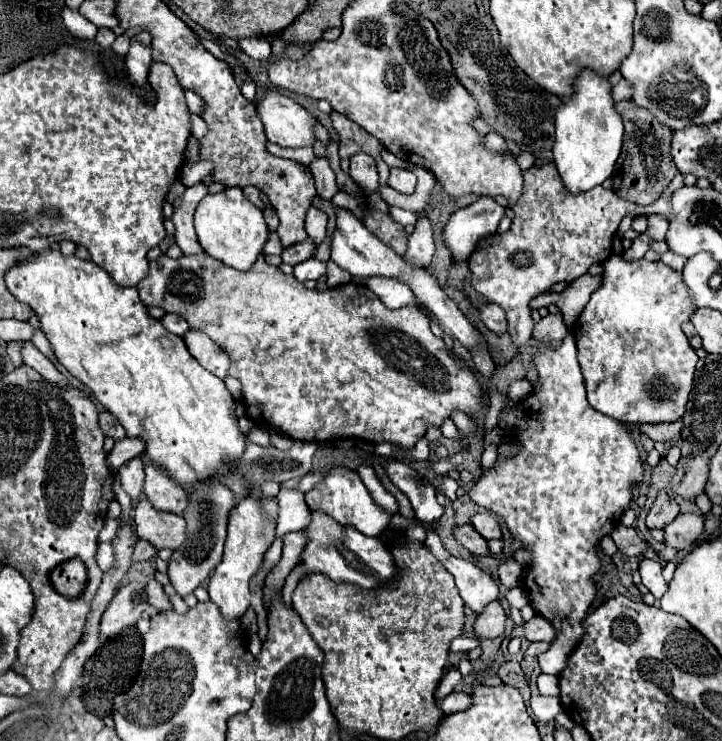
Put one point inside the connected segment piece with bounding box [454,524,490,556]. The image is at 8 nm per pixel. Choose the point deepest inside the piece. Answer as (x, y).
(466, 535)

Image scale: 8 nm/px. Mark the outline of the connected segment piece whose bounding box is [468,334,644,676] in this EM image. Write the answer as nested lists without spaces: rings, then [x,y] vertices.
[[[572,334],[566,336],[558,348],[540,348],[540,352],[534,354],[534,362],[536,362],[536,368],[538,368],[538,382],[534,384],[534,390],[532,390],[522,402],[518,402],[518,406],[516,406],[516,418],[518,418],[518,422],[516,422],[516,430],[512,432],[512,436],[516,438],[516,442],[518,442],[522,448],[520,448],[518,456],[508,458],[508,460],[498,460],[498,462],[496,462],[496,468],[494,468],[492,472],[484,472],[482,478],[476,482],[476,486],[468,492],[468,496],[470,496],[478,506],[484,506],[484,508],[488,508],[490,512],[498,514],[500,518],[504,518],[504,522],[506,522],[506,526],[510,528],[510,532],[512,532],[518,540],[522,540],[522,544],[530,550],[530,554],[532,554],[530,574],[532,574],[532,580],[534,580],[534,584],[538,586],[536,590],[538,590],[538,594],[540,594],[540,596],[530,596],[530,606],[532,606],[538,614],[542,614],[546,620],[550,620],[552,626],[556,628],[556,640],[550,644],[550,648],[548,648],[544,654],[538,656],[538,664],[540,664],[540,668],[542,668],[544,674],[554,674],[554,676],[558,676],[558,674],[566,668],[568,656],[572,654],[572,650],[574,650],[574,648],[578,646],[578,642],[582,640],[582,632],[584,632],[582,620],[586,618],[588,606],[592,604],[592,600],[594,600],[594,596],[596,596],[596,588],[594,588],[594,582],[592,582],[592,576],[594,576],[594,574],[598,572],[598,568],[600,568],[600,560],[598,560],[598,556],[596,556],[596,544],[600,542],[602,536],[610,534],[610,532],[616,528],[616,524],[620,522],[622,512],[628,508],[628,504],[630,504],[630,500],[632,500],[630,488],[632,488],[632,484],[636,484],[636,482],[642,480],[644,470],[642,470],[642,462],[640,462],[638,448],[636,448],[636,444],[634,444],[634,440],[632,440],[628,428],[626,428],[624,424],[620,424],[618,420],[600,414],[598,410],[594,410],[594,408],[588,404],[588,400],[586,400],[586,388],[584,388],[584,378],[582,378],[580,364],[578,364],[578,358],[576,358],[576,342],[574,342],[574,336],[572,336]]]

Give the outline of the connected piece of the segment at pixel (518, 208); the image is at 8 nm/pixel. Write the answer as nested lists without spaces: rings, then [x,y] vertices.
[[[554,164],[532,166],[532,168],[524,170],[522,176],[524,176],[524,194],[518,200],[518,204],[512,208],[516,216],[512,220],[510,230],[504,232],[504,234],[498,234],[498,236],[482,238],[476,246],[476,250],[472,252],[472,256],[468,258],[468,268],[472,272],[472,286],[488,302],[494,302],[494,304],[504,308],[506,318],[508,318],[508,334],[510,334],[512,342],[516,344],[518,352],[520,352],[520,346],[526,344],[532,338],[534,320],[530,316],[530,306],[528,306],[530,300],[536,298],[538,294],[550,290],[552,284],[572,282],[572,280],[580,278],[582,274],[586,274],[592,264],[604,262],[612,252],[612,238],[618,230],[620,220],[626,214],[636,214],[636,216],[640,216],[640,214],[662,214],[668,220],[670,218],[670,196],[674,194],[674,190],[684,186],[684,178],[682,178],[682,174],[678,174],[678,176],[674,176],[670,186],[662,192],[662,196],[654,204],[638,206],[634,202],[622,200],[612,190],[604,190],[602,186],[592,188],[590,192],[570,194],[570,192],[566,192]]]

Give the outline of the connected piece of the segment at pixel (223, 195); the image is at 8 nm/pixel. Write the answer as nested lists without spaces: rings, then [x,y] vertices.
[[[226,188],[220,194],[208,194],[196,208],[194,226],[204,252],[236,270],[250,268],[256,262],[258,254],[262,254],[264,244],[270,236],[262,210],[254,206],[240,188]]]

